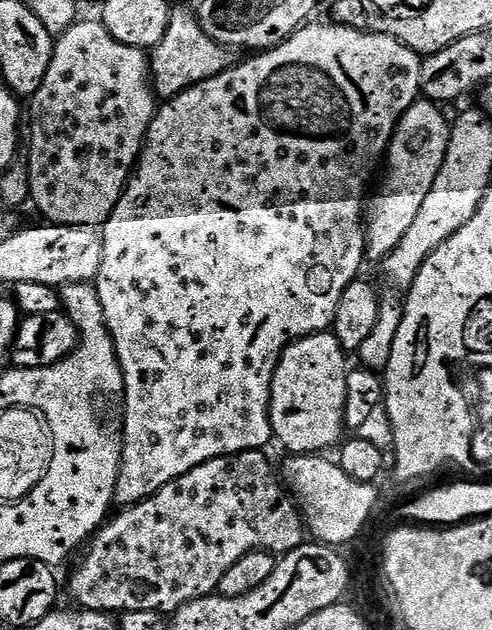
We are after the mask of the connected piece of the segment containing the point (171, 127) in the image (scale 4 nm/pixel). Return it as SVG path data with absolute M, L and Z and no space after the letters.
M306 23L292 33L290 37L281 45L276 45L274 49L266 49L258 52L250 61L234 64L232 69L219 74L218 77L207 79L198 85L179 94L178 97L166 100L165 105L156 110L154 119L149 125L149 132L145 134L145 143L141 150L140 158L133 170L115 211L106 220L103 226L101 241L103 243L103 259L99 263L99 271L95 278L95 288L105 316L105 326L109 328L109 334L113 336L113 346L117 352L117 362L121 364L121 373L125 376L125 387L123 398L125 397L125 441L121 445L121 470L117 476L117 495L116 504L121 507L137 505L140 501L145 501L151 495L155 495L164 485L179 479L187 471L199 467L216 457L232 457L235 453L252 453L264 450L265 444L273 437L273 425L269 421L269 398L273 396L273 373L277 369L277 363L281 359L286 347L292 345L294 341L300 341L303 337L310 337L312 333L324 333L334 324L336 319L336 309L339 307L343 293L349 284L358 280L361 264L366 264L367 254L365 251L366 226L363 224L363 214L367 209L367 193L365 188L369 185L369 180L373 177L373 172L377 169L377 164L382 164L383 158L389 152L389 140L397 130L397 124L401 122L401 116L409 110L414 103L422 96L421 92L421 62L422 58L415 51L408 49L403 43L391 39L382 33L367 33L363 29L352 29L346 25L328 23L329 25L313 25Z

